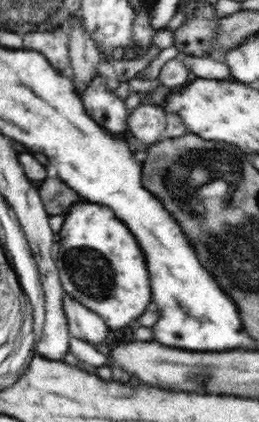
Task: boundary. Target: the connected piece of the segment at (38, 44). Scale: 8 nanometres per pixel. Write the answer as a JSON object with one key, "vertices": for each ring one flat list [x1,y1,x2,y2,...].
{"vertices":[[60,27,46,31,29,31,22,36,23,49,37,50,61,73,69,73,68,36]]}

